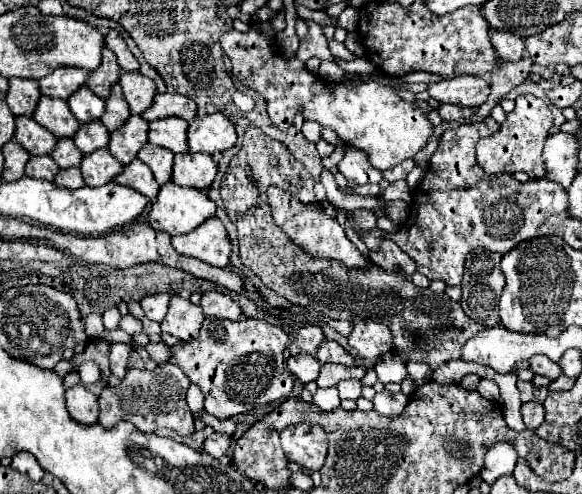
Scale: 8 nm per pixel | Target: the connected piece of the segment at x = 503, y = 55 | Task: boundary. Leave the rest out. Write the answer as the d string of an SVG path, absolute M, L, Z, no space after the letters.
M493 31L491 33L491 43L493 49L497 51L499 59L503 61L519 61L523 55L523 39L513 35L513 33L505 33L505 31Z

